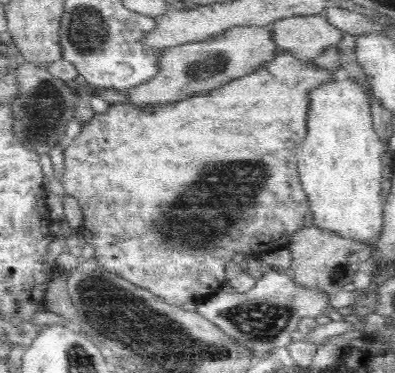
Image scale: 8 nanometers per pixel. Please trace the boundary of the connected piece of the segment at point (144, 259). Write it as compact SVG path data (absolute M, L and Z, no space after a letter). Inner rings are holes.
M278 51L263 66L212 89L212 93L207 92L192 98L181 99L174 104L157 106L152 110L148 108L140 110L140 108L126 103L110 106L106 113L95 113L88 123L82 125L80 135L72 139L70 147L64 146L64 172L58 183L63 185L66 194L72 195L78 201L84 217L80 232L84 235L85 243L90 243L95 249L94 258L98 260L96 265L104 266L106 270L122 275L130 283L152 291L154 295L162 297L170 305L179 308L182 308L185 303L199 303L213 296L226 281L224 267L226 267L227 261L232 260L233 255L242 253L255 257L255 250L249 250L247 245L248 241L252 245L258 241L254 237L256 233L254 231L250 233L244 229L246 229L246 223L250 223L254 219L256 205L260 205L260 197L258 197L260 187L266 183L268 177L280 177L280 181L282 181L284 173L280 173L280 171L288 171L288 169L280 169L284 165L284 161L288 163L288 159L284 159L284 157L290 157L292 149L296 149L306 137L306 115L308 115L311 105L308 93L324 83L330 83L339 75L341 75L340 69L332 72L332 70L310 64L308 60L300 60L292 52Z

